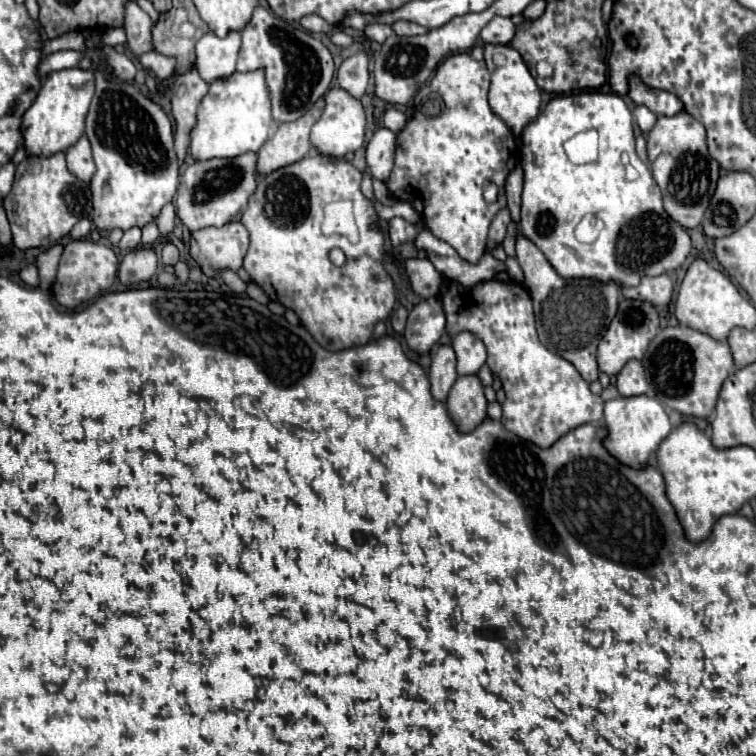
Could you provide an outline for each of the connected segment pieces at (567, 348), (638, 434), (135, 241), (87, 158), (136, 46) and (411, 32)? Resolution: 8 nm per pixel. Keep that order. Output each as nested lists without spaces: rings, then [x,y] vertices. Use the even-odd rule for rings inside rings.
[[[517,232],[515,250],[517,250],[517,260],[525,274],[525,288],[529,290],[533,300],[539,340],[551,352],[569,360],[579,370],[583,380],[587,382],[597,380],[599,376],[597,344],[617,314],[619,286],[615,282],[605,284],[589,278],[569,280],[559,276],[555,268],[549,264],[549,260],[545,258],[545,254],[521,232]]]
[[[645,394],[635,396],[635,398],[613,398],[605,402],[605,424],[609,430],[609,436],[605,438],[605,448],[623,464],[641,468],[649,462],[649,456],[657,452],[659,444],[667,434],[671,432],[669,416],[665,408],[659,404],[659,400],[649,398]]]
[[[133,226],[133,228],[125,230],[125,234],[123,234],[121,242],[119,242],[119,248],[125,248],[125,250],[133,250],[133,248],[137,248],[139,244],[141,244],[141,228]]]
[[[83,136],[75,146],[71,146],[67,152],[67,168],[71,174],[75,174],[79,180],[89,182],[95,174],[95,162],[91,156],[91,144]]]
[[[127,2],[125,4],[125,32],[127,32],[127,46],[135,56],[141,56],[145,52],[153,50],[153,40],[151,40],[151,18],[135,4]]]
[[[399,20],[393,24],[393,30],[397,36],[417,36],[417,34],[425,34],[429,32],[425,26],[419,26],[415,22],[407,22],[407,20]]]

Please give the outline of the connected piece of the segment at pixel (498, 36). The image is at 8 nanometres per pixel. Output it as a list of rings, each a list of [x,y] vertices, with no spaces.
[[[495,16],[483,30],[481,38],[485,44],[509,44],[515,36],[515,24],[511,18]]]

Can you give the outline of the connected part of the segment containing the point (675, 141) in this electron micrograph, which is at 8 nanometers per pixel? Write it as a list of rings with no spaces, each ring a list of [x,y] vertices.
[[[687,112],[659,116],[653,130],[647,134],[647,154],[667,214],[683,228],[699,226],[719,178],[719,164],[707,152],[705,126]]]

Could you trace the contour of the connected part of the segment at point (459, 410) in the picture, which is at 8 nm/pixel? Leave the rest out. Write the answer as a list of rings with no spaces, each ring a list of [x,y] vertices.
[[[477,374],[459,376],[449,390],[447,410],[461,432],[471,432],[487,416],[487,398]]]

